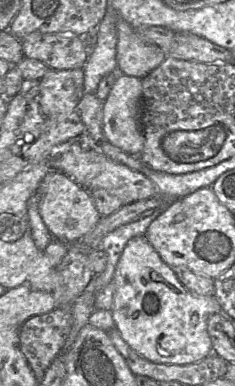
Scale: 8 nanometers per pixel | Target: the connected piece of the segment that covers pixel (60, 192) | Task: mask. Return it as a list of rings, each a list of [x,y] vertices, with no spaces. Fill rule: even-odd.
[[[50,170],[41,181],[36,192],[39,193],[41,218],[50,233],[61,242],[73,243],[80,240],[101,219],[89,191],[60,171]]]

